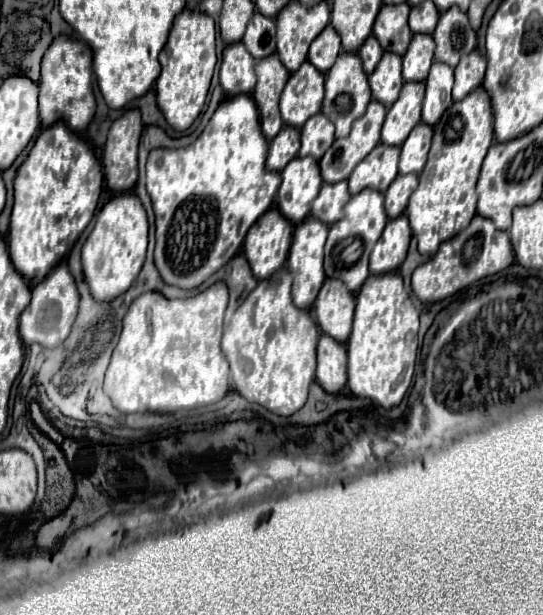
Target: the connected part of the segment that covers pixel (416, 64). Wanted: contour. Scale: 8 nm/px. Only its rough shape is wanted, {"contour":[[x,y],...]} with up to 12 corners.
{"contour":[[415,34],[403,56],[403,80],[425,82],[435,42]]}

